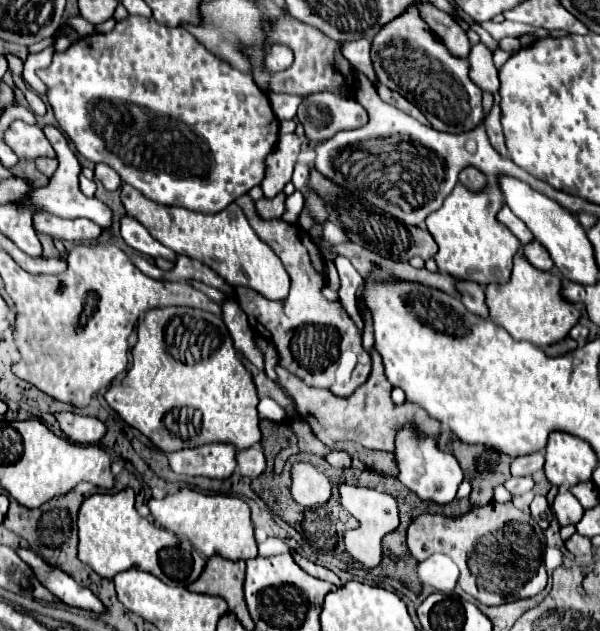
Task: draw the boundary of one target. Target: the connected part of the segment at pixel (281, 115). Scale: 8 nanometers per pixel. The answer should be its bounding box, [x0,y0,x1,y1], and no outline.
[268,93,306,121]

